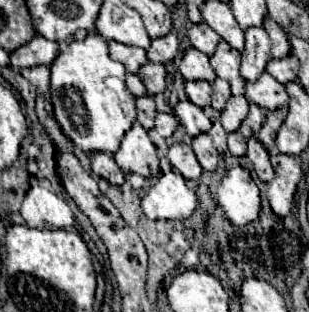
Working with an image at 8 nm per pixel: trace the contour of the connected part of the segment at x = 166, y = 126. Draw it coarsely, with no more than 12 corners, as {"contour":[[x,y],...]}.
{"contour":[[157,113],[155,131],[171,137],[177,129],[173,113]]}

